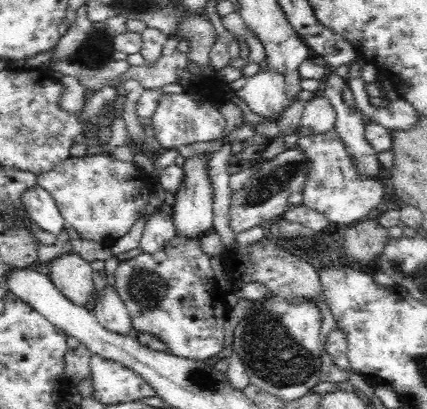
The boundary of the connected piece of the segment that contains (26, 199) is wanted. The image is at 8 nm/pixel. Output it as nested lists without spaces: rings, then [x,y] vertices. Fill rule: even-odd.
[[[36,184],[28,188],[22,195],[22,203],[28,211],[28,216],[42,231],[52,233],[57,237],[65,229],[63,216],[52,195],[40,185]]]

